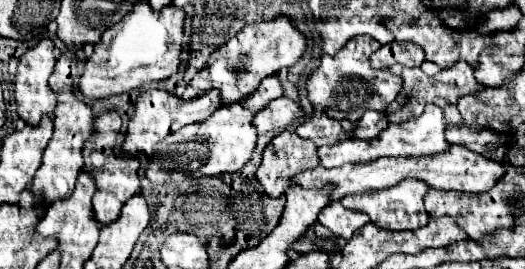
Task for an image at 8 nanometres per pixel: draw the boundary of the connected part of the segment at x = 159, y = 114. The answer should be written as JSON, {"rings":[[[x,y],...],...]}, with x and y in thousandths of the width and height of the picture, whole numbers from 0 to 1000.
{"rings":[[[274,335],[263,372],[259,372],[259,409],[248,439],[244,461],[244,498],[236,520],[232,558],[244,572],[290,572],[290,550],[312,520],[320,506],[320,491],[335,491],[358,461],[373,461],[381,446],[392,446],[396,431],[404,431],[404,416],[411,416],[415,401],[423,401],[427,387],[419,387],[419,342],[392,342],[385,357],[373,357],[366,372],[350,372],[328,342],[316,335]]]}

